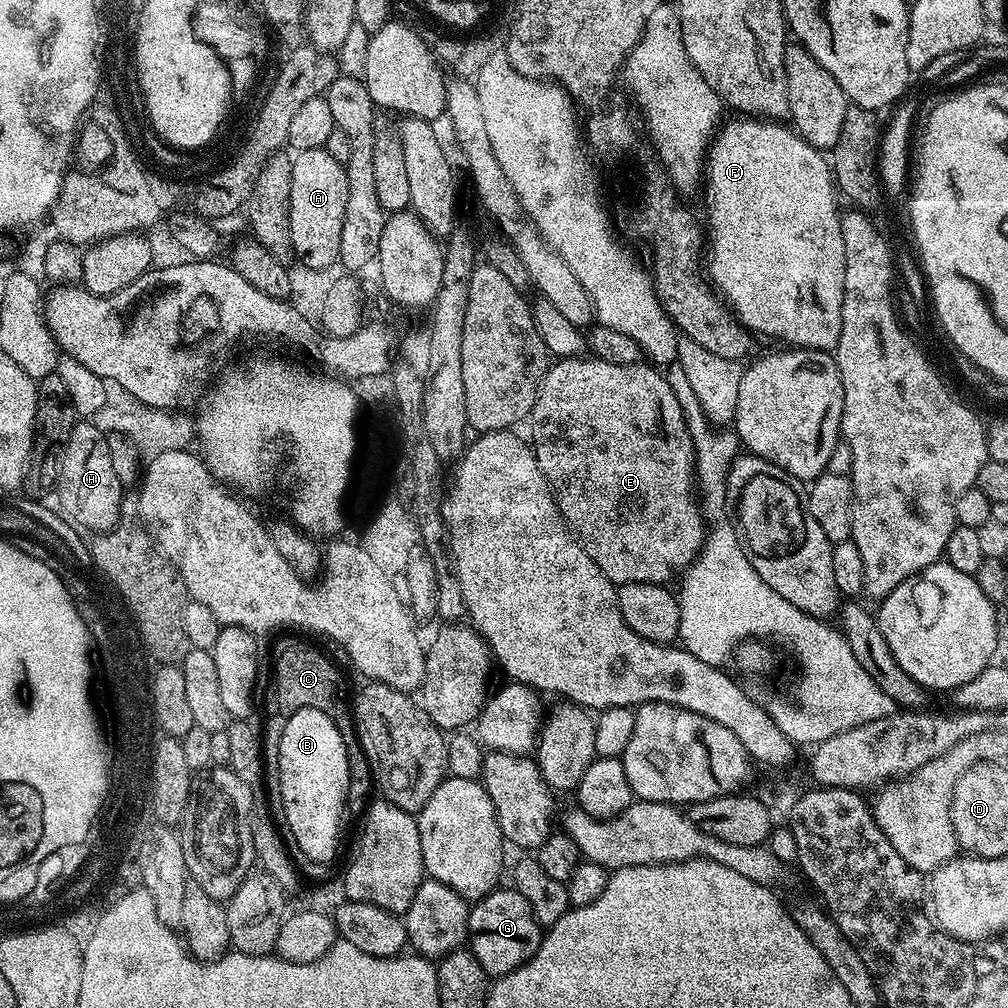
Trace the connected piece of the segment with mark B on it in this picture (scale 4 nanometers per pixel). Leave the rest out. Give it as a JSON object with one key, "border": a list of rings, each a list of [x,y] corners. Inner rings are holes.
{"border":[[[304,708],[290,714],[283,721],[281,745],[278,746],[278,770],[281,772],[283,823],[288,823],[292,844],[300,848],[305,858],[327,866],[340,848],[340,819],[346,816],[345,800],[348,792],[348,755],[338,726],[317,708]]]}

